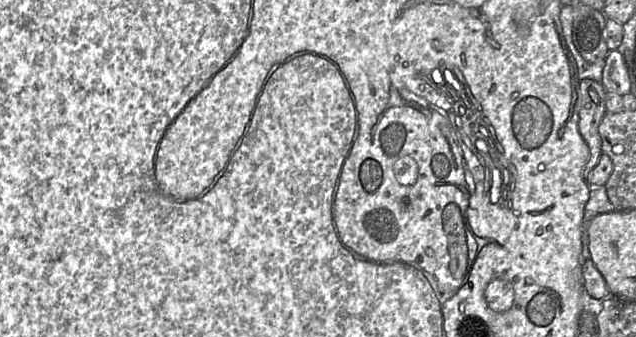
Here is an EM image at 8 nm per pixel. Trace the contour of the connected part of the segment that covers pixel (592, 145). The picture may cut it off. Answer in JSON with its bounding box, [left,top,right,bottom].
[578,79,606,182]

